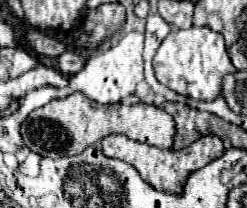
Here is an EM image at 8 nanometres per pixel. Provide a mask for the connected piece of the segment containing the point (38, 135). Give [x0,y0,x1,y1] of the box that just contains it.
[21,93,175,159]

